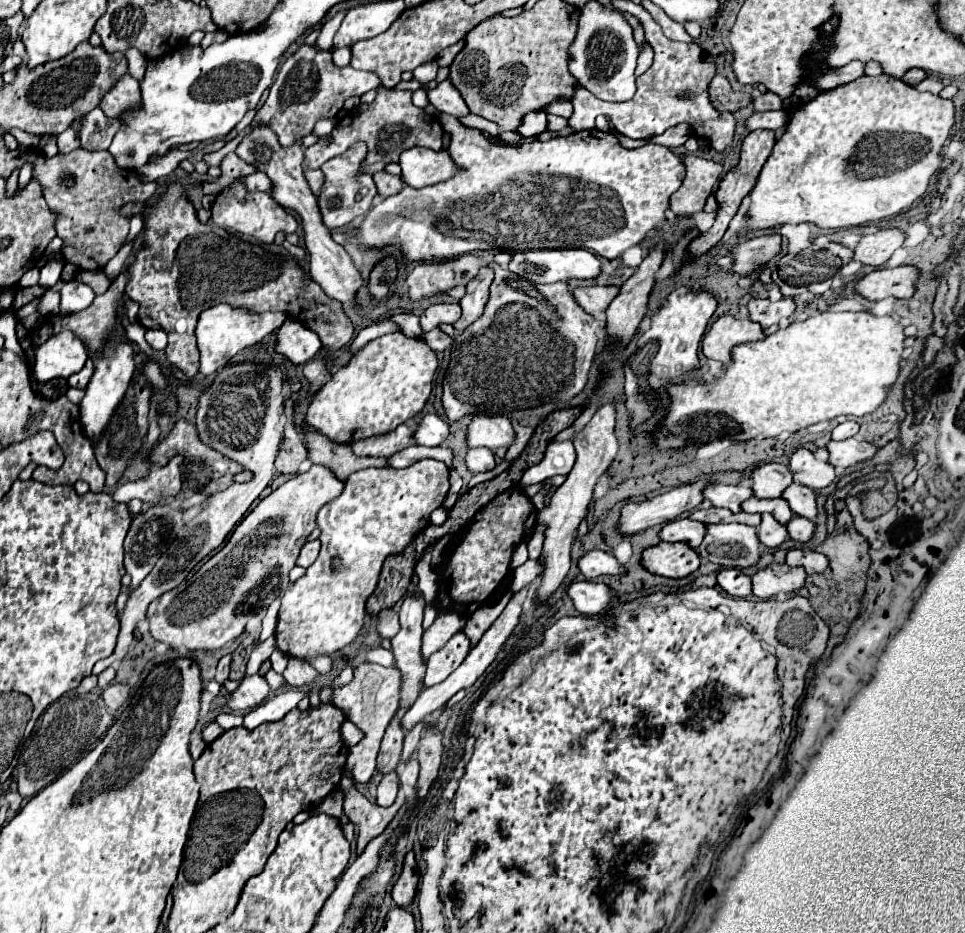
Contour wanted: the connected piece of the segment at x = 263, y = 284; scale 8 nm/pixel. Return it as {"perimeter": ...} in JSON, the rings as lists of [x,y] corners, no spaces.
{"perimeter":[[[179,182],[169,184],[155,202],[125,204],[119,214],[129,218],[135,214],[145,216],[143,248],[127,268],[129,280],[125,292],[139,304],[137,320],[141,326],[167,332],[169,344],[165,356],[171,366],[181,370],[187,378],[193,378],[199,372],[199,352],[195,344],[197,318],[205,308],[229,302],[233,306],[253,308],[255,312],[285,312],[319,334],[323,344],[321,356],[315,356],[303,366],[307,396],[315,394],[327,380],[331,380],[331,372],[325,368],[325,358],[349,344],[355,336],[355,328],[345,316],[341,302],[329,298],[319,284],[305,274],[305,266],[293,254],[279,246],[245,242],[219,226],[201,224],[193,202],[185,196]]]}

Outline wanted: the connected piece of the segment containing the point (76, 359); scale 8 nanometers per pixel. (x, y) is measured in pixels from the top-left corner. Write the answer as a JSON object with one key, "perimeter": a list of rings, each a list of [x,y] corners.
{"perimeter":[[[65,330],[51,336],[35,352],[33,374],[39,382],[53,378],[69,378],[83,368],[87,360],[87,348],[79,336]]]}

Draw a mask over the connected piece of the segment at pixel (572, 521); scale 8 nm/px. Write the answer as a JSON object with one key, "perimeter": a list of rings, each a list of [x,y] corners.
{"perimeter":[[[611,402],[603,404],[593,418],[585,424],[585,428],[575,434],[573,444],[577,450],[577,460],[573,470],[569,472],[567,480],[551,494],[551,502],[539,512],[539,522],[547,524],[545,532],[545,544],[543,544],[543,558],[545,558],[545,570],[541,574],[541,586],[535,592],[537,602],[547,600],[563,582],[563,578],[569,572],[571,566],[571,544],[573,544],[573,532],[581,524],[583,518],[589,514],[589,504],[593,502],[593,488],[599,480],[599,476],[611,466],[613,458],[617,456],[617,438],[613,434],[615,426],[615,406]]]}

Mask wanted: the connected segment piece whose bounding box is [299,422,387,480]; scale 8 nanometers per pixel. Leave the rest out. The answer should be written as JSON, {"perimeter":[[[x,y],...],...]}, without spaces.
{"perimeter":[[[305,422],[299,424],[299,432],[307,446],[307,460],[311,460],[313,464],[331,468],[337,476],[341,476],[341,480],[347,480],[351,472],[357,472],[369,466],[379,466],[379,468],[387,466],[385,458],[369,458],[369,456],[361,458],[361,456],[355,456],[351,446],[347,444],[329,444],[325,436],[317,436],[313,428],[305,428]]]}

